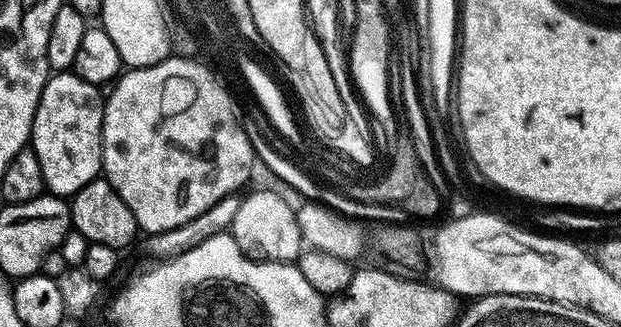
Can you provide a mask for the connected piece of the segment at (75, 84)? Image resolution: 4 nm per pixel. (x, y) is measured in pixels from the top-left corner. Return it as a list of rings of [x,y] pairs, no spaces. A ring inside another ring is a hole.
[[[71,70],[53,74],[42,89],[32,122],[30,150],[42,165],[44,186],[53,195],[77,195],[102,171],[104,157],[104,104],[101,88],[88,83]]]

